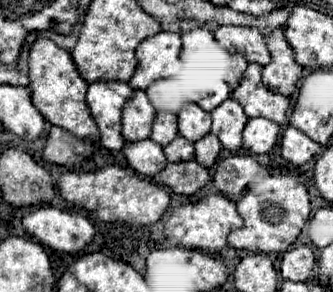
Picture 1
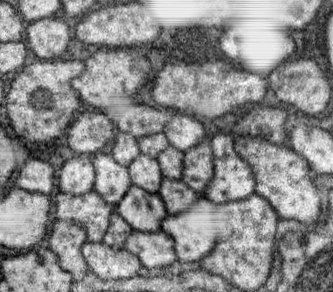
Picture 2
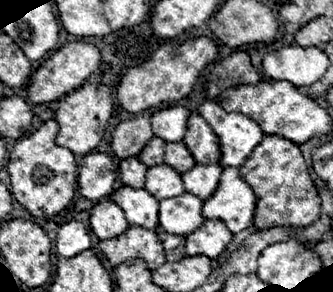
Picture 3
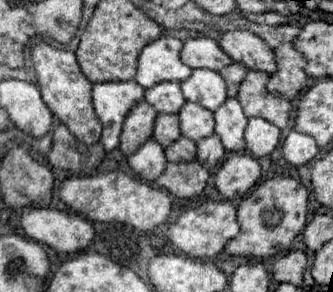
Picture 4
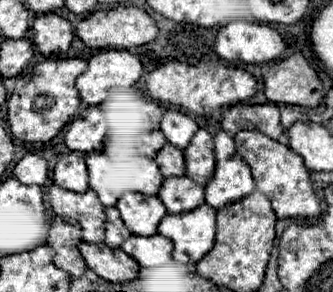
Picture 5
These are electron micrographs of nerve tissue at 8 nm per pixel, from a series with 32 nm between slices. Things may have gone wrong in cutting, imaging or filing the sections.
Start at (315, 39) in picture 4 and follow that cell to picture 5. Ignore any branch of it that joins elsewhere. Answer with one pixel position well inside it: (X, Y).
(31, 279)

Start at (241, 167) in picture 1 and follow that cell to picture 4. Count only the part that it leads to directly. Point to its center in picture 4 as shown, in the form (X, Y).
(235, 175)

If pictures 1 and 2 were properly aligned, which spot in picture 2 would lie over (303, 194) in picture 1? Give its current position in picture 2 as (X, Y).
(17, 124)

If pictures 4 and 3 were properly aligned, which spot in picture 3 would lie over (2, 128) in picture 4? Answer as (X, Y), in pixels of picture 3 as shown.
(295, 34)

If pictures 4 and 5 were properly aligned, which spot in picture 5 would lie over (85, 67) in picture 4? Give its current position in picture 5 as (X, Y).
(266, 207)

